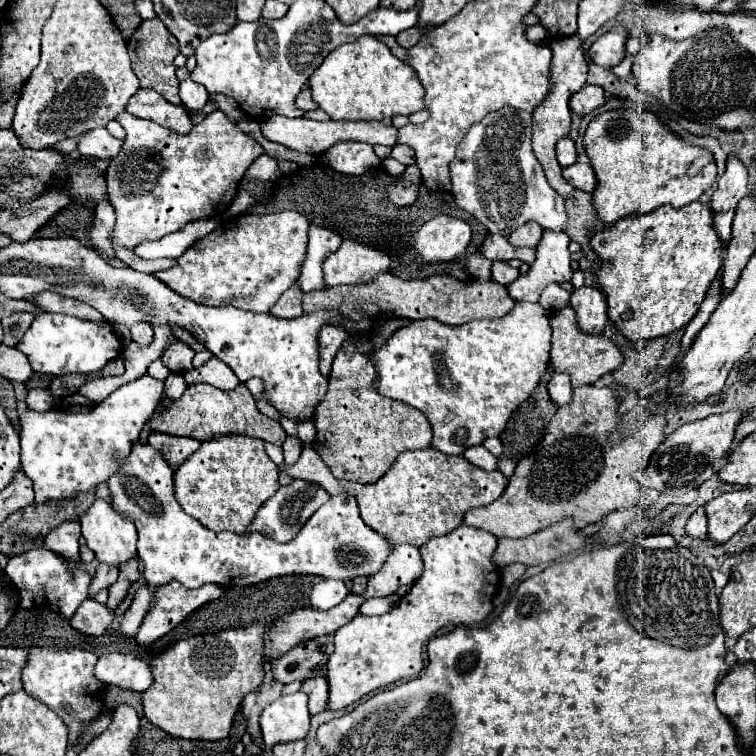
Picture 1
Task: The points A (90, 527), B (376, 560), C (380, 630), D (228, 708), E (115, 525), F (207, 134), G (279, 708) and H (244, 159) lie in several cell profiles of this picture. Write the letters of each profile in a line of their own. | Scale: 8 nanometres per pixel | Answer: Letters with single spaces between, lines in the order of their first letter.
A E
B
C
D
F H
G

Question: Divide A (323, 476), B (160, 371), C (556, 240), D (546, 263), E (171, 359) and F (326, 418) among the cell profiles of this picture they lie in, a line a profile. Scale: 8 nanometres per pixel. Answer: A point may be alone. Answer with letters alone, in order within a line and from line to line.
A
B
C D
E
F

